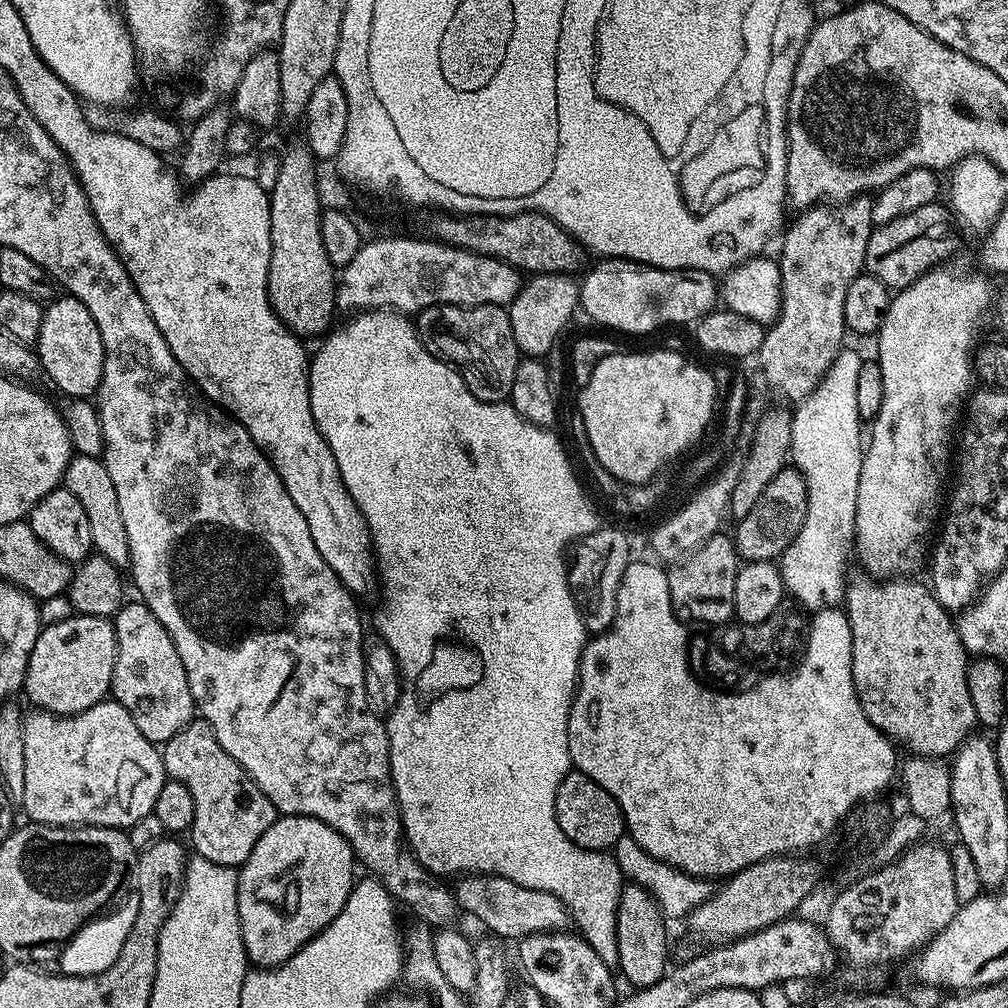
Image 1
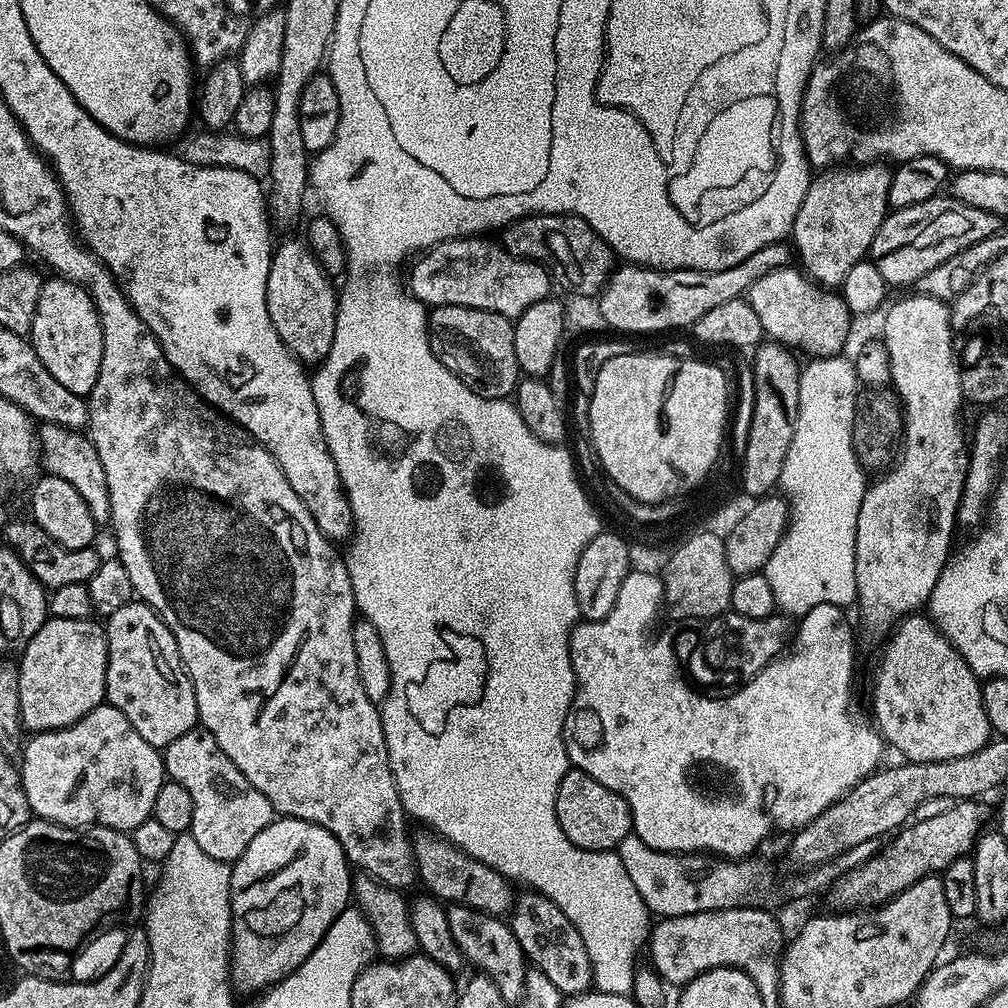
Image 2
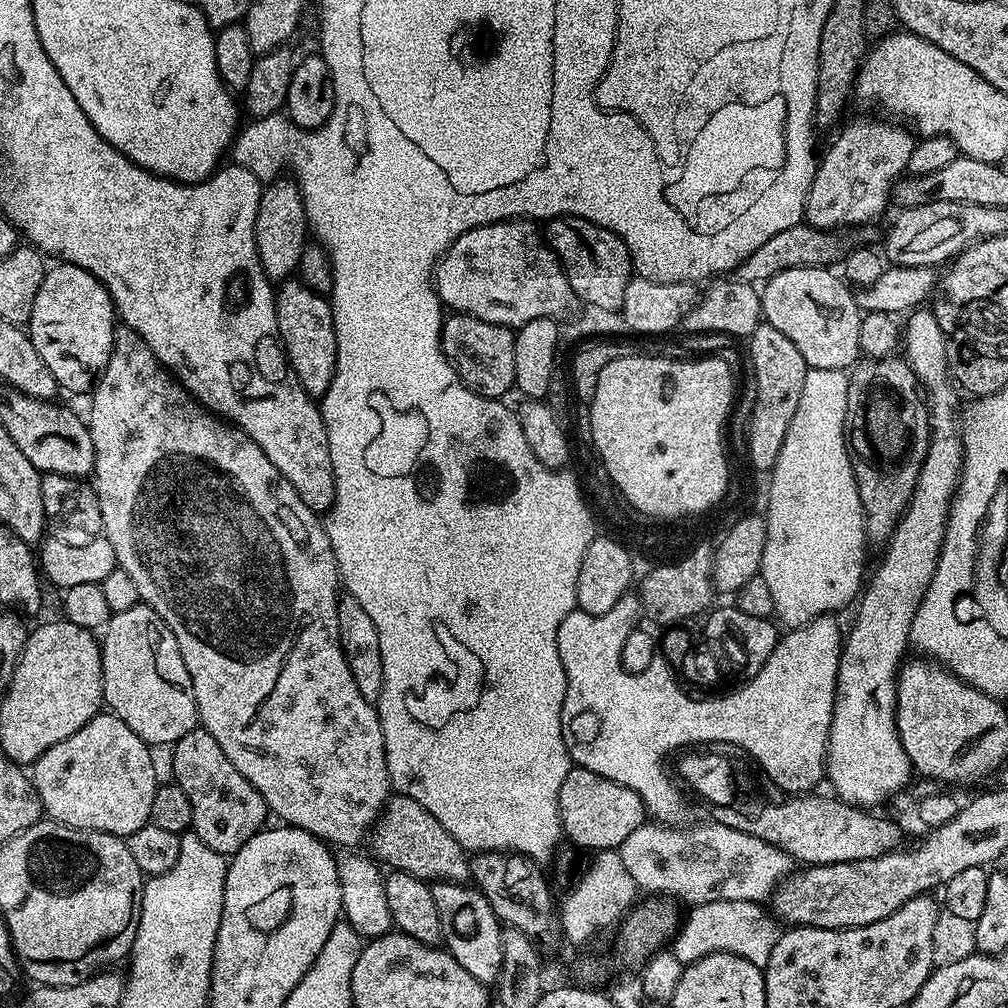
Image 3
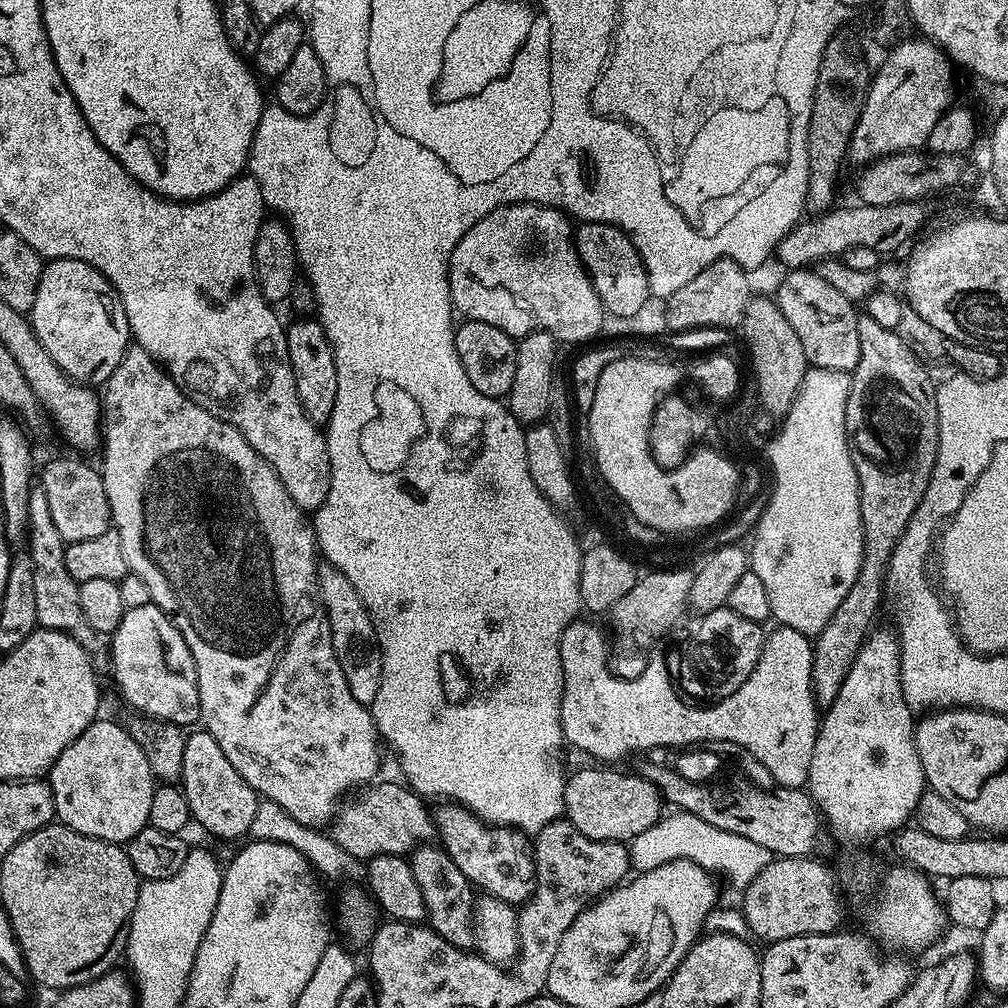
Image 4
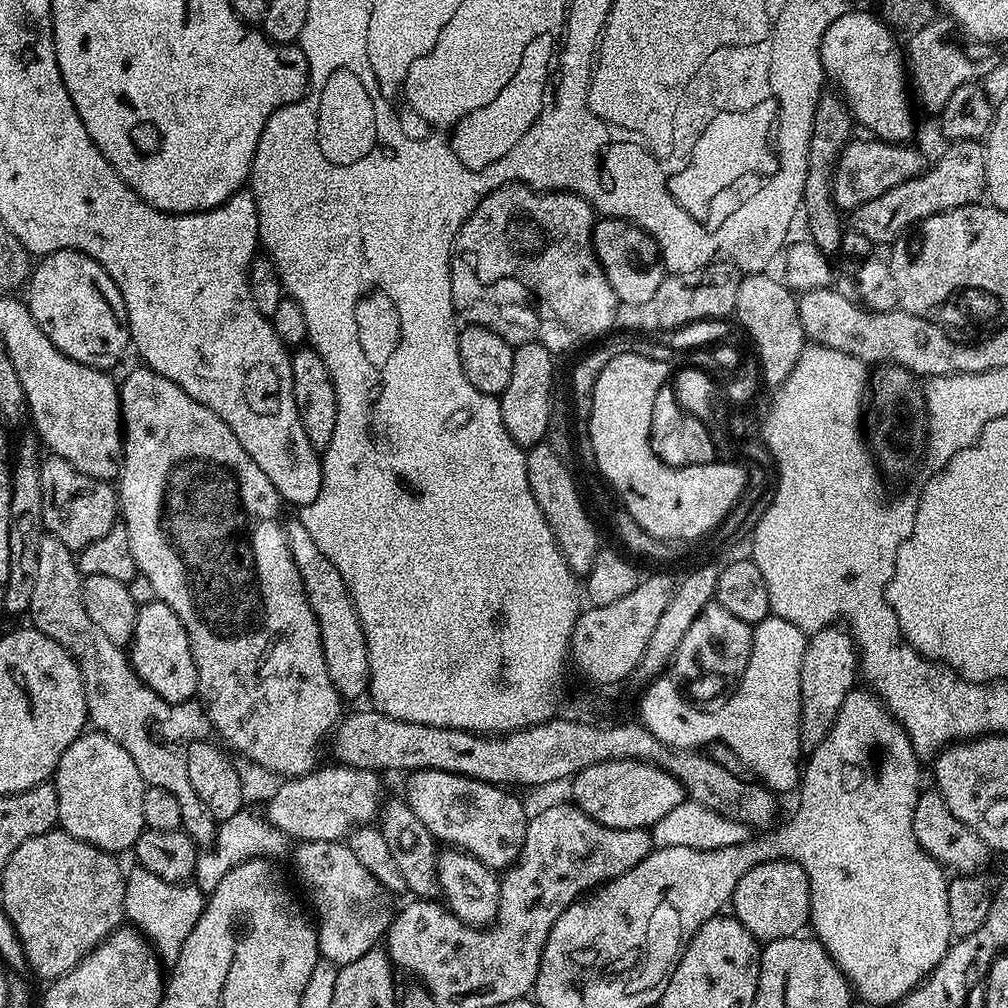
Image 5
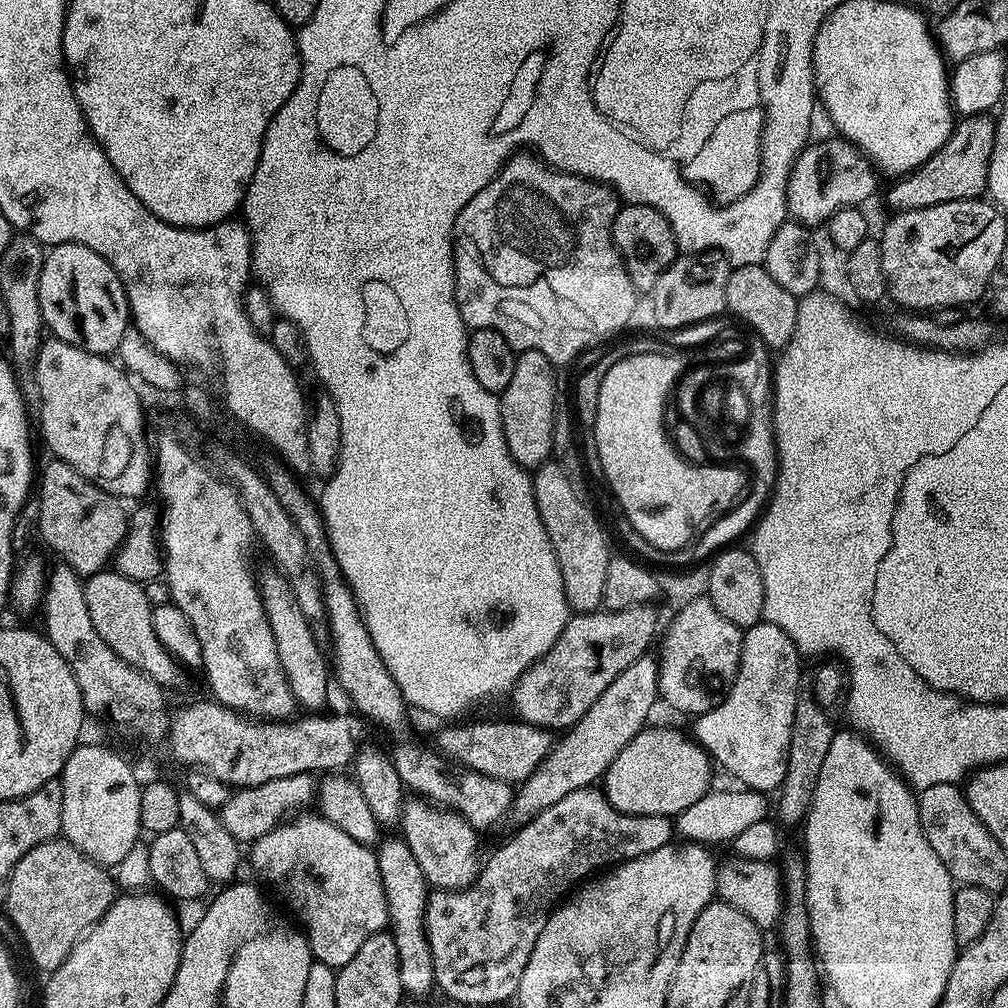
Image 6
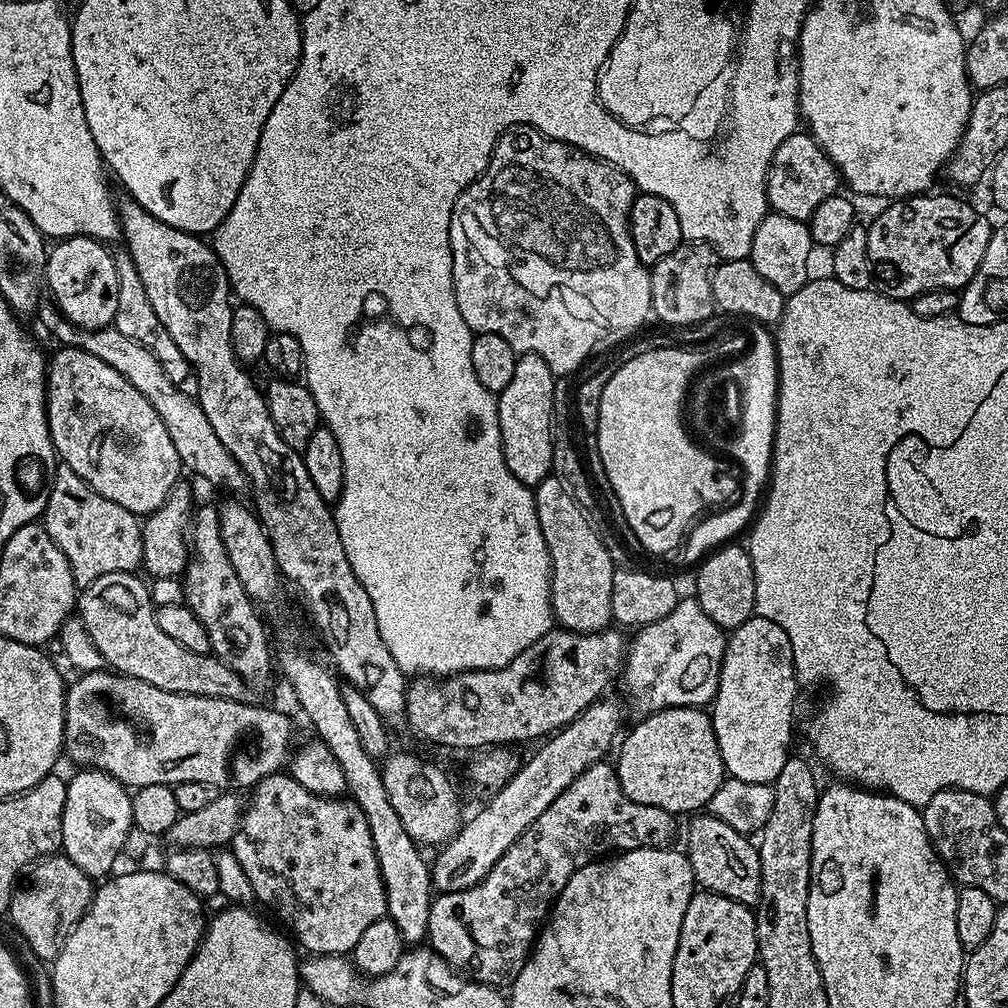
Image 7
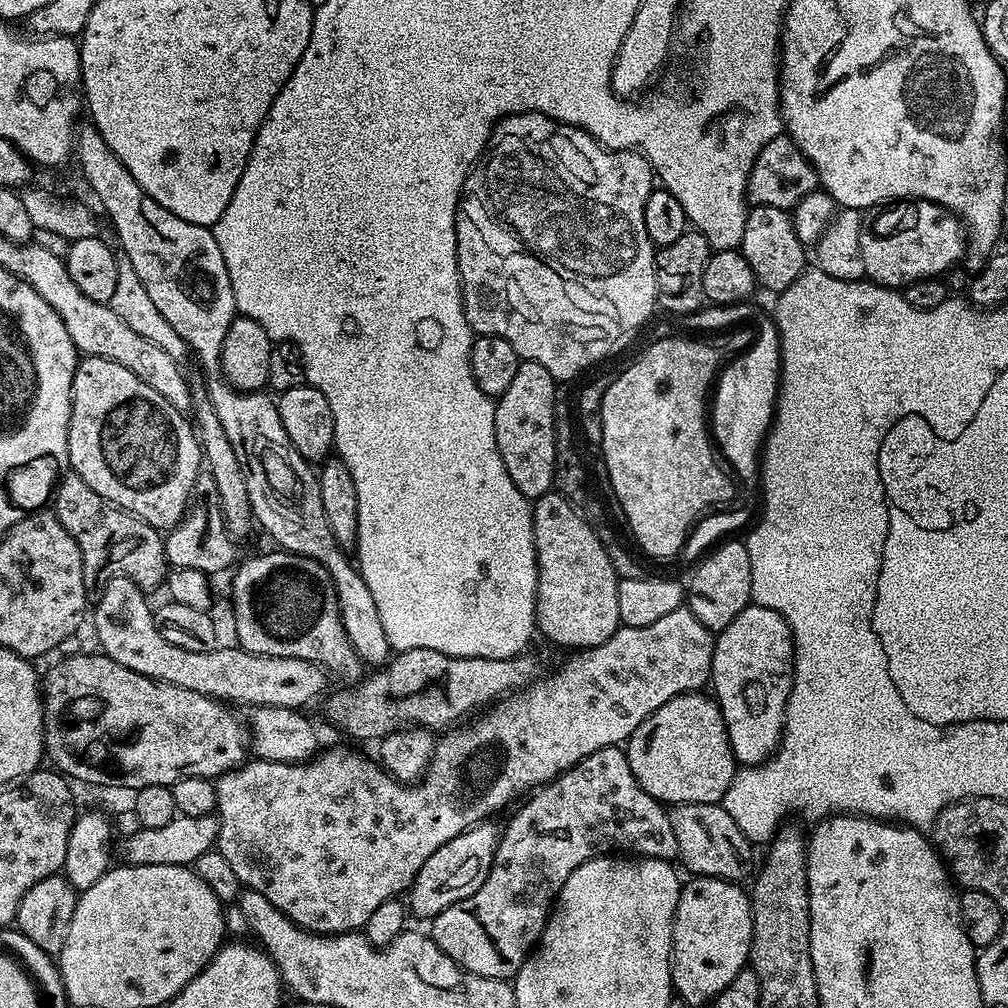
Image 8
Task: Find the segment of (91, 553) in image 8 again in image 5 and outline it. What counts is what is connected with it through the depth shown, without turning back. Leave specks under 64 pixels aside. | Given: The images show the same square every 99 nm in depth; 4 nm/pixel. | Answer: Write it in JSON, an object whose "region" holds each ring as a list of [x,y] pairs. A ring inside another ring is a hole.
{"region":[[[45,455],[40,461],[42,478],[42,518],[47,535],[58,538],[70,549],[79,550],[98,542],[118,522],[118,492],[107,480],[82,474],[66,458]]]}

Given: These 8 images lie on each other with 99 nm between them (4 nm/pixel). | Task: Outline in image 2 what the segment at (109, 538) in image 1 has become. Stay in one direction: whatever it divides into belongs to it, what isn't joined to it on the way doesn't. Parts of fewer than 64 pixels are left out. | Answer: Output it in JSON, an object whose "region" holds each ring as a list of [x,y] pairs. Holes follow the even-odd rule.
{"region":[[[44,424],[38,432],[38,443],[42,453],[42,468],[47,475],[63,478],[70,482],[74,490],[78,490],[80,497],[86,501],[86,507],[96,519],[97,525],[104,526],[112,519],[110,514],[110,490],[106,486],[106,470],[102,466],[102,458],[98,458],[98,450],[93,446],[91,439],[83,431],[74,428],[63,428],[57,424]]]}

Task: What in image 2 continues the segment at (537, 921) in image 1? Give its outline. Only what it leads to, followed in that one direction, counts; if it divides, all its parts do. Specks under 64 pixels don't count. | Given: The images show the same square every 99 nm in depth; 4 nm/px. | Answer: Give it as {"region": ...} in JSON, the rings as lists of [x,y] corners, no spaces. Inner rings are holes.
{"region":[[[428,830],[421,833],[420,837],[412,840],[412,857],[416,860],[416,874],[419,881],[422,884],[424,882],[429,888],[425,889],[435,899],[447,902],[449,905],[461,904],[484,912],[488,916],[503,917],[513,907],[513,885],[502,873],[494,871],[481,860],[468,856],[461,848],[453,847],[443,836],[435,835]]]}

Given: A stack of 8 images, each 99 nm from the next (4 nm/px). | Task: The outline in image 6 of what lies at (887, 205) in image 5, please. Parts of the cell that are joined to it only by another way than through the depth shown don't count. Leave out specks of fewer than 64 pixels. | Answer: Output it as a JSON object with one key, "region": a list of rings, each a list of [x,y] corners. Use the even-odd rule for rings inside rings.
{"region":[[[991,115],[966,116],[953,127],[950,138],[922,166],[906,172],[888,192],[888,204],[893,213],[922,210],[942,202],[975,200],[988,191],[990,154],[994,150],[996,122]]]}

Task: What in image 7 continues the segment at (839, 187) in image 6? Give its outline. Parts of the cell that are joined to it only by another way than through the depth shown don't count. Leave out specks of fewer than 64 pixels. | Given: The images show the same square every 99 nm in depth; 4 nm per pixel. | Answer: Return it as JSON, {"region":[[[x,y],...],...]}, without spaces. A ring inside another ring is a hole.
{"region":[[[797,130],[778,146],[774,158],[770,162],[770,170],[766,178],[766,194],[768,207],[772,212],[780,212],[786,218],[803,220],[807,222],[812,217],[812,212],[818,210],[826,198],[837,195],[841,187],[840,172],[834,162],[820,149],[811,134],[804,130]]]}

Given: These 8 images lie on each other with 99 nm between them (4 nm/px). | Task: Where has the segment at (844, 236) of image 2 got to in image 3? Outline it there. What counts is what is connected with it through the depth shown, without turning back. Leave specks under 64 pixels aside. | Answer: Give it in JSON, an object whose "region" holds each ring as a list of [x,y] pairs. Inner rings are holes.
{"region":[[[856,120],[837,134],[836,141],[825,152],[823,149],[804,207],[804,220],[813,228],[855,229],[871,225],[876,222],[872,220],[883,214],[888,200],[890,204],[896,181],[908,172],[910,154],[914,154],[917,141],[907,127],[888,124]]]}

